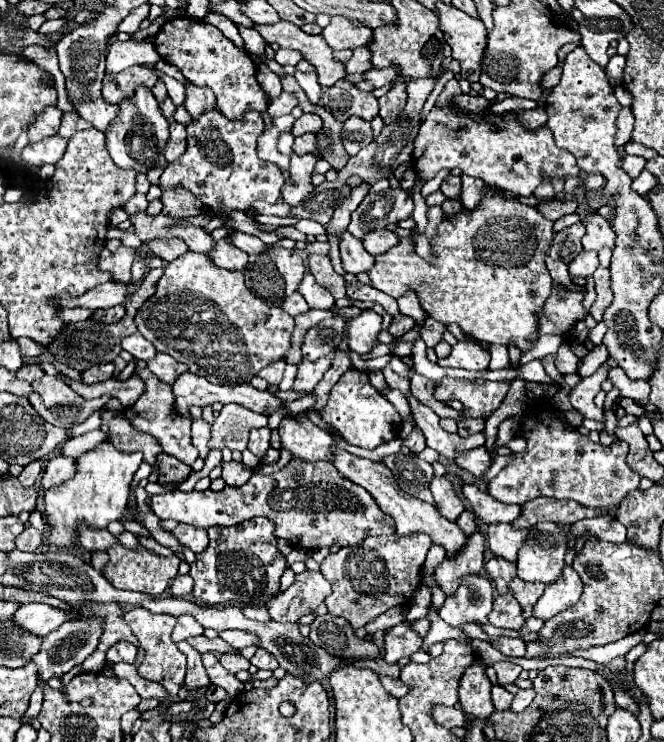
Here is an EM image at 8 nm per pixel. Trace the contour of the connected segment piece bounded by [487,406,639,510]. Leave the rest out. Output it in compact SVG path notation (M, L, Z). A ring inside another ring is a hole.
M549 406L540 415L529 414L521 420L519 434L527 440L527 448L521 454L513 454L513 460L489 482L489 494L507 504L525 504L539 496L549 496L569 498L589 508L615 510L621 500L639 486L639 474L625 462L627 442L619 440L611 446L595 444L587 436L579 436L577 428L555 418L553 411Z

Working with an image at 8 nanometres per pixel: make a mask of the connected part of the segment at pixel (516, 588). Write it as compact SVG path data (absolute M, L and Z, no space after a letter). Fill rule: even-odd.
M513 578L511 584L509 584L509 590L515 594L517 602L521 604L523 614L525 614L527 618L531 618L531 614L533 614L533 606L535 606L537 600L541 598L545 586L543 586L541 582L525 582L525 580Z

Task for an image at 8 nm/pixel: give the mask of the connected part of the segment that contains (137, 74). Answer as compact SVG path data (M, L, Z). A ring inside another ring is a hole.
M131 66L123 72L117 72L117 74L107 72L105 78L103 78L101 96L109 104L119 104L119 100L123 100L125 96L131 96L133 88L137 88L139 84L153 88L155 82L157 82L157 74L151 68L145 68L145 66Z

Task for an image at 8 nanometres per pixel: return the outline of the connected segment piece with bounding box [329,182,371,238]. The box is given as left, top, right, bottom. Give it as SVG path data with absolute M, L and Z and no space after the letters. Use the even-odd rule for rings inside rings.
M363 182L359 184L357 188L353 188L349 192L347 198L343 198L343 202L335 208L333 212L333 218L331 218L331 224L329 224L329 234L333 234L335 238L339 238L339 234L343 234L349 226L349 218L351 218L351 212L361 204L361 200L369 194L369 188L371 184Z

